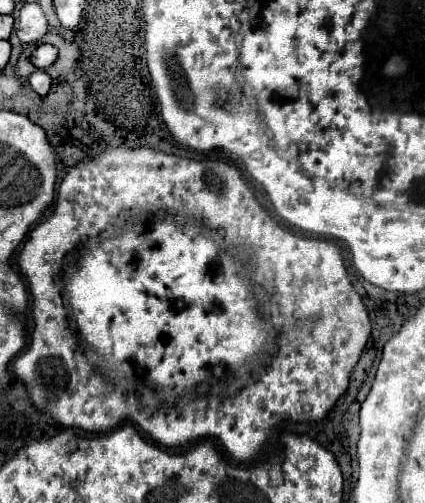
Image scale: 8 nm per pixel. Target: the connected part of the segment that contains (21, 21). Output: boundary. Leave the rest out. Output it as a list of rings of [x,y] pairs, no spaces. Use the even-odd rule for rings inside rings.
[[[24,3],[18,17],[16,35],[22,43],[38,43],[48,31],[48,23],[44,17],[44,11],[38,3]]]

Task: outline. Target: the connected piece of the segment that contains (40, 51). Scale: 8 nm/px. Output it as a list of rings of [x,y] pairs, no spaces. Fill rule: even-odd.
[[[38,45],[36,51],[32,53],[30,61],[32,61],[34,67],[46,69],[46,67],[50,67],[56,61],[56,57],[58,57],[58,49],[54,49],[52,45]]]

